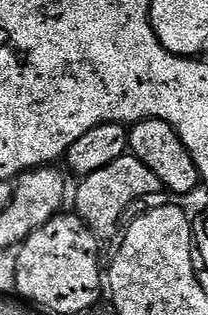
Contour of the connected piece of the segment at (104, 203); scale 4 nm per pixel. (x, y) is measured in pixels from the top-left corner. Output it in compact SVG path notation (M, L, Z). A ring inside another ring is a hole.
M131 152L107 164L107 168L99 168L99 172L84 175L78 182L81 183L77 186L75 212L98 236L110 231L111 228L120 227L121 217L132 208L136 198L162 193L163 190L159 176L155 176L155 172L151 172L151 168L147 168L147 164L143 164Z

